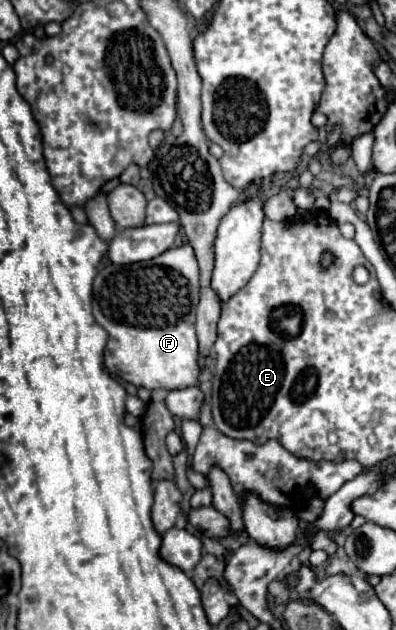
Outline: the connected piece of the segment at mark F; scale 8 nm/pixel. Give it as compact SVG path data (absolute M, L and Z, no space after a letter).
M190 243L172 247L154 261L134 265L102 265L94 277L94 319L108 331L104 367L110 375L146 389L182 389L198 385L198 341L196 341L196 303L200 299L200 273Z

